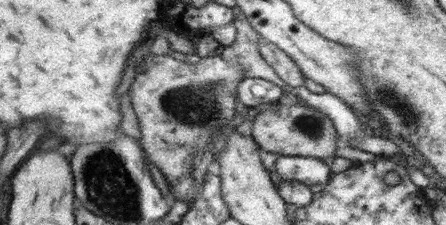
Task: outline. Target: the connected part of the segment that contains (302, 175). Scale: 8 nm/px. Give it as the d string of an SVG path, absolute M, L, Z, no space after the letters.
M279 156L274 167L280 180L295 180L309 187L315 184L325 185L333 175L330 166L314 157Z

